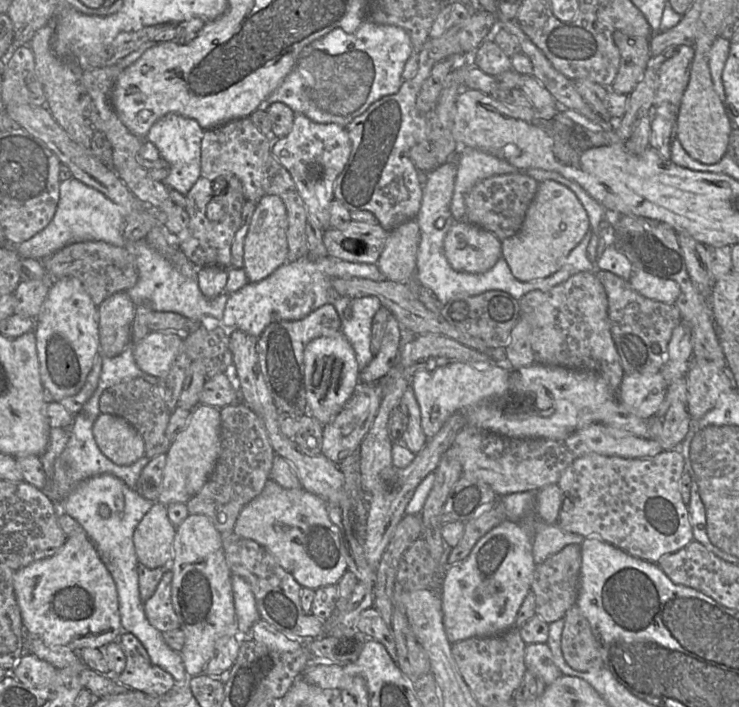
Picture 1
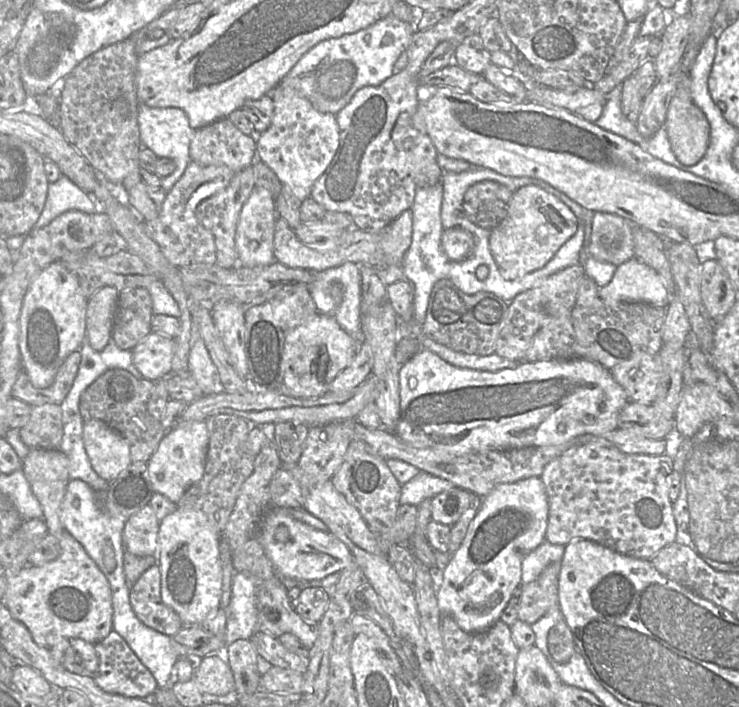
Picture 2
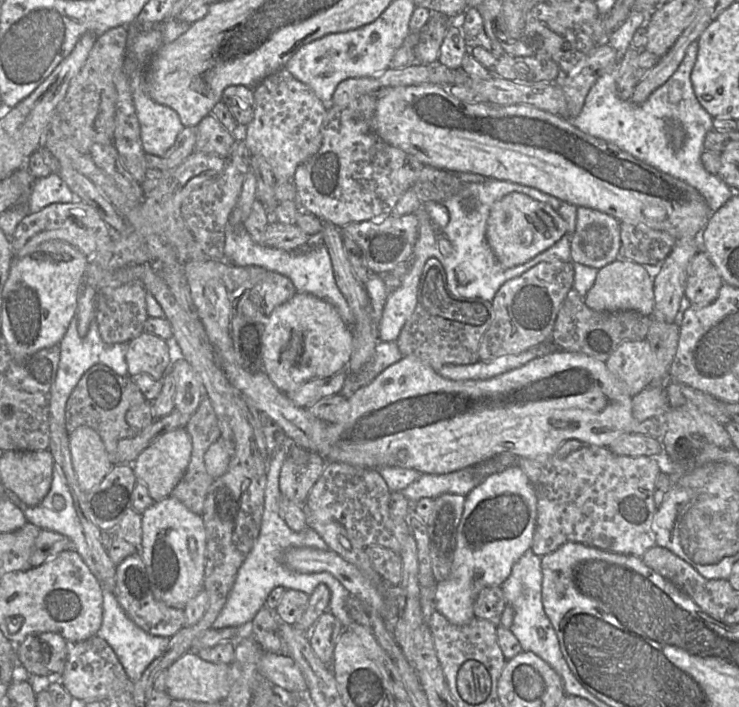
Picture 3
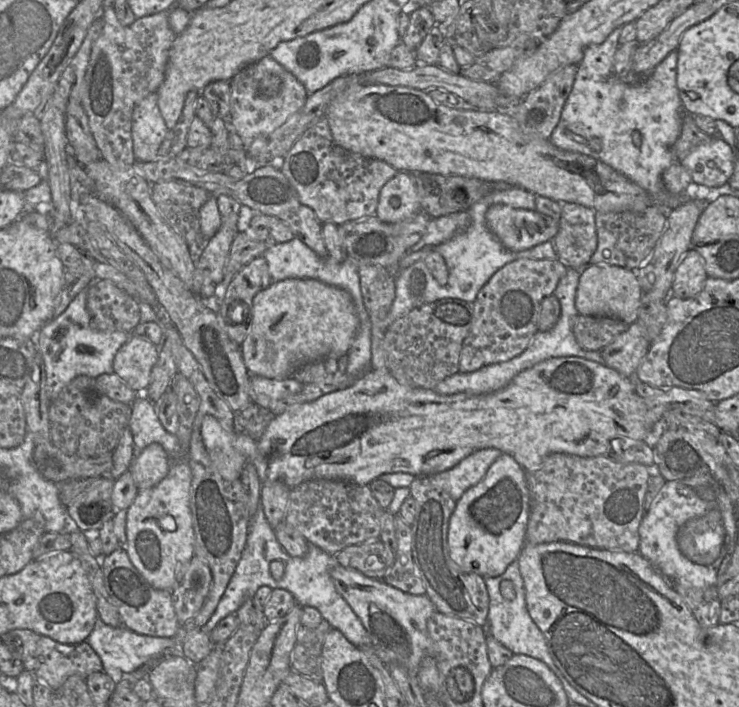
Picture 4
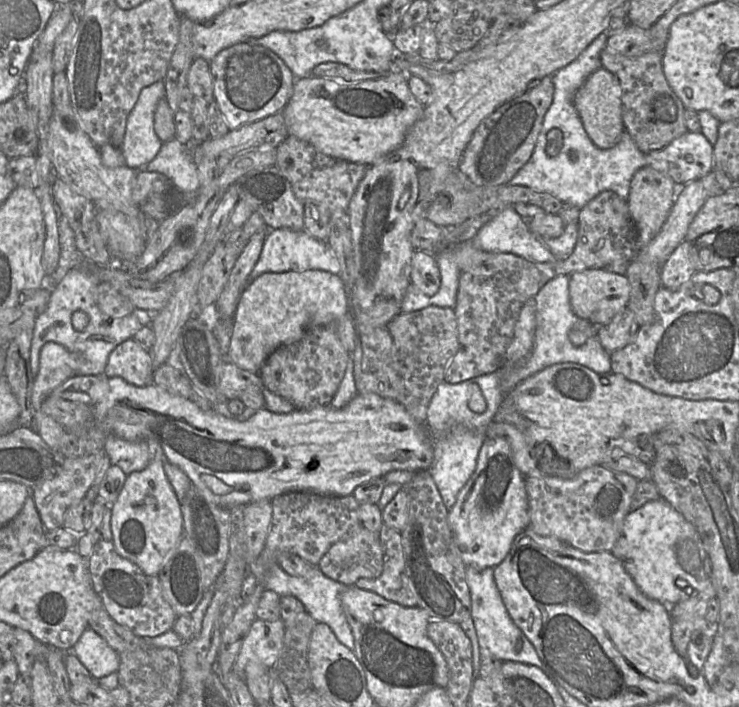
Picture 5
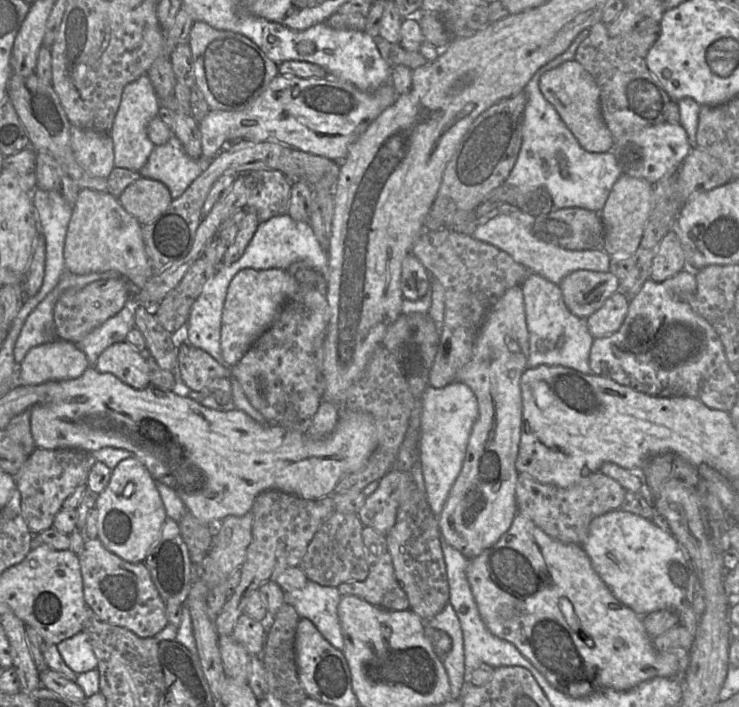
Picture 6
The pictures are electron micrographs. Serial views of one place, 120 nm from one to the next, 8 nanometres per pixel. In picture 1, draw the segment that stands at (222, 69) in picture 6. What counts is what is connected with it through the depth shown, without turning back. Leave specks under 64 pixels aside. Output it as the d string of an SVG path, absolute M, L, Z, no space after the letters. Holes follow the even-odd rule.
M295 113L291 131L272 141L270 154L290 173L309 213L318 219L324 229L331 227L330 203L334 200L334 181L346 165L350 153L351 142L345 127L335 123L317 123L300 113Z

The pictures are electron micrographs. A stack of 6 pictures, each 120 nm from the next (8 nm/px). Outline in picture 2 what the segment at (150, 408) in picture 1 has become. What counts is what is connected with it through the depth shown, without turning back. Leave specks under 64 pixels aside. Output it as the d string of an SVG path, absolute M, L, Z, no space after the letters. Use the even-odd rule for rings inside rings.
M111 368L97 377L80 397L82 419L102 420L121 434L129 443L132 463L147 462L167 434L160 419L147 410L153 388L154 382L151 380L136 378L124 369Z

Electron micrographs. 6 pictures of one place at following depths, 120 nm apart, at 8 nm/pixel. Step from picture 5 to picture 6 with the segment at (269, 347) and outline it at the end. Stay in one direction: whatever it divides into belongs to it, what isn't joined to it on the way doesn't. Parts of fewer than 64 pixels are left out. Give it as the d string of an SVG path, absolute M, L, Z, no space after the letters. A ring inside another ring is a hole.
M247 268L234 276L227 289L221 326L222 356L228 366L238 363L253 343L273 324L299 284L295 275L278 268Z

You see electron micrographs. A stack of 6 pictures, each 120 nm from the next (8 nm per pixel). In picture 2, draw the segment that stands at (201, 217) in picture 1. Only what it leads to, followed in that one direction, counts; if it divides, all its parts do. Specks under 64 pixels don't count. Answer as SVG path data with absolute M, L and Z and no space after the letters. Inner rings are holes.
M227 118L219 119L194 132L190 143L192 161L186 167L181 178L166 192L159 215L153 220L146 220L148 232L159 245L166 259L177 267L198 264L216 264L216 246L213 234L204 228L196 217L196 208L204 199L226 188L234 173L253 165L256 160L256 135L242 133Z

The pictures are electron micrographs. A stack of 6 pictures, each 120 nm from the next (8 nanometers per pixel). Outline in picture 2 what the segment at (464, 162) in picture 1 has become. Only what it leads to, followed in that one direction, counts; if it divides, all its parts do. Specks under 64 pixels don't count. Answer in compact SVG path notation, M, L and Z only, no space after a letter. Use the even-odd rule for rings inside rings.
M473 167L460 173L445 172L443 174L441 221L444 230L457 227L461 212L464 212L463 198L465 192L477 181L482 181L484 177L496 177L496 179L506 182L513 180L511 176L505 176L483 167Z

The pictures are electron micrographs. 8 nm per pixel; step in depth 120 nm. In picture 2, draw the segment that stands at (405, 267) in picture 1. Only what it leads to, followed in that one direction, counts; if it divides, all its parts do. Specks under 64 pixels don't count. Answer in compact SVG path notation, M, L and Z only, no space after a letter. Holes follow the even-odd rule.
M411 209L401 213L382 232L381 248L387 266L400 265L411 245L413 220Z

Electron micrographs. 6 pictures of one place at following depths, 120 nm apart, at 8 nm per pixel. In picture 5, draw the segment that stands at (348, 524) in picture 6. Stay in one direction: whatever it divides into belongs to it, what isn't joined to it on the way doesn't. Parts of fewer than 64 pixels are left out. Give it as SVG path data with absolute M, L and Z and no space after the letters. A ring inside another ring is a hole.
M362 525L354 526L342 539L334 543L316 565L327 577L342 584L353 585L359 579L378 577L383 570L383 550L378 534Z

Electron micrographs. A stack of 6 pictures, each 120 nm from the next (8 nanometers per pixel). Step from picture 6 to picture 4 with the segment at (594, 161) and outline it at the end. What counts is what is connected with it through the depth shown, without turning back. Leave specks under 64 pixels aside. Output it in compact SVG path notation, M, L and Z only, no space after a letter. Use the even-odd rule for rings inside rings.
M621 27L616 28L601 43L589 47L578 64L572 91L567 98L560 120L550 135L558 148L591 156L609 165L617 172L646 190L657 206L672 210L688 200L708 202L709 187L691 182L681 195L671 195L666 190L661 175L677 161L672 146L680 136L685 113L677 87L677 51L671 52L641 83L630 85L614 76L613 61L620 46Z

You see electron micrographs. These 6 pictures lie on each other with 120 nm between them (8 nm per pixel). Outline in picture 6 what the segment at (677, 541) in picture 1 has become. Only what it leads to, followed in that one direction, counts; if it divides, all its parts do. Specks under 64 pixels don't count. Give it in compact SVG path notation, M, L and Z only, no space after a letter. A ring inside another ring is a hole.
M601 471L595 472L579 484L569 488L543 484L529 475L518 473L515 496L519 512L546 534L564 543L582 546L588 537L592 520L608 512L621 509L626 492L617 481Z

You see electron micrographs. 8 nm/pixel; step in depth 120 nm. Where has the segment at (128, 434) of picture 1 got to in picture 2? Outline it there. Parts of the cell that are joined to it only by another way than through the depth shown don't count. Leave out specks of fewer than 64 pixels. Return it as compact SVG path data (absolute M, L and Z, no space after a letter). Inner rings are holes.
M102 420L84 422L83 441L93 469L104 480L112 481L132 464L128 441Z

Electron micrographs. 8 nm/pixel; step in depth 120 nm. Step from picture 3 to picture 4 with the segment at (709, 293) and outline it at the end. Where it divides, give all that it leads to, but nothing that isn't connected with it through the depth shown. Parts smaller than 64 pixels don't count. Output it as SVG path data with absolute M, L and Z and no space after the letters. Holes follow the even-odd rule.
M691 248L675 271L671 292L679 298L695 297L703 290L708 277L702 256Z

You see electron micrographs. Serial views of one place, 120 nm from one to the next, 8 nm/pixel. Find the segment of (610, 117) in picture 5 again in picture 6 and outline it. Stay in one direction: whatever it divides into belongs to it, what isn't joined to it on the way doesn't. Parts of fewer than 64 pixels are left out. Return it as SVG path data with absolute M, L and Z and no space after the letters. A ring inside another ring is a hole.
M565 61L545 72L539 79L539 88L585 150L594 153L612 151L614 138L602 116L599 86L580 63Z

